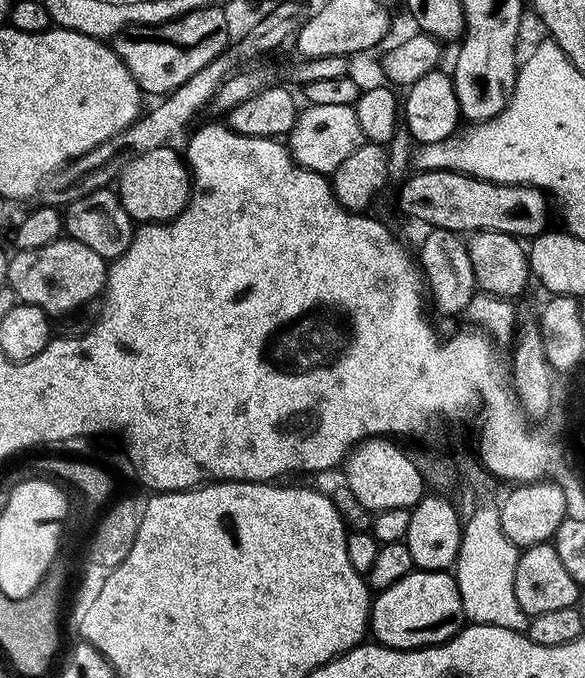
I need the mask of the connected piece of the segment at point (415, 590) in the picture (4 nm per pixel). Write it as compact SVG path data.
M411 570L405 574L397 575L396 581L389 588L381 588L375 593L374 599L370 604L370 636L375 643L384 645L385 648L428 648L431 644L445 644L451 636L456 635L458 631L458 623L456 619L461 619L462 616L462 598L460 591L456 585L455 575L451 571L445 570L442 572L422 572L419 570Z

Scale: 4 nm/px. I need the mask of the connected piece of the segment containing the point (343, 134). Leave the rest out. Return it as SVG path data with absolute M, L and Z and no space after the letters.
M308 104L299 113L296 127L286 137L286 147L296 163L323 176L335 177L335 172L362 145L358 114L353 106L314 106Z

